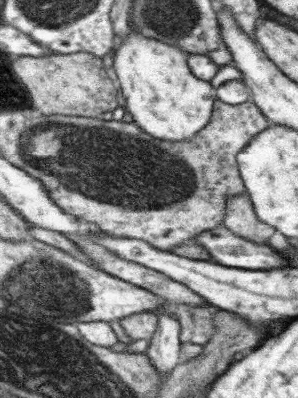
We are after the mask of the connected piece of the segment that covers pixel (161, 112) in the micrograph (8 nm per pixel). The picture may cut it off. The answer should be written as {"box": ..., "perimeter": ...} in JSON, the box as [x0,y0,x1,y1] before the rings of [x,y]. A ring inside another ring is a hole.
{"box":[112,29,214,141],"perimeter":[[[132,29],[121,43],[116,46],[116,52],[112,56],[112,69],[116,79],[120,82],[120,91],[124,98],[124,109],[130,113],[133,123],[142,131],[156,139],[168,139],[168,141],[180,141],[194,137],[211,121],[214,112],[214,89],[212,84],[197,78],[187,65],[187,55],[182,48],[168,45],[163,41],[145,38]]]}

